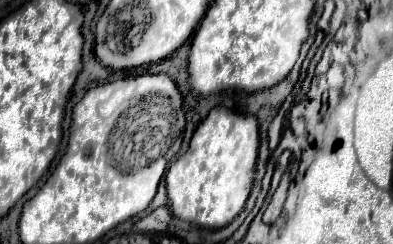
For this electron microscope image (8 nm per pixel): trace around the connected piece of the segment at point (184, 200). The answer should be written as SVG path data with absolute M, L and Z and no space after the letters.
M214 108L196 128L190 146L166 172L168 204L176 218L204 228L224 228L244 208L256 172L258 122L250 114Z

